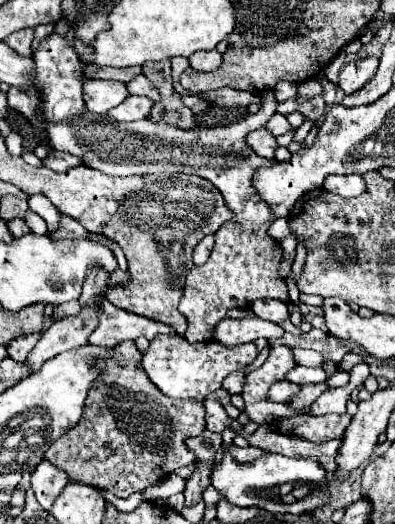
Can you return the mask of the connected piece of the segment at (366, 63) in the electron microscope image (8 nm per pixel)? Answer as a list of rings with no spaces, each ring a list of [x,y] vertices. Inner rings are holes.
[[[361,58],[361,60],[353,60],[345,64],[339,74],[339,88],[345,94],[357,92],[375,76],[377,66],[379,66],[377,58]]]

